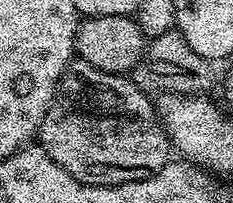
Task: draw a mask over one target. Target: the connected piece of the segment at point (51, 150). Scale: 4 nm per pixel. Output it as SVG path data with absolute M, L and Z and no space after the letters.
M80 60L70 62L68 73L61 79L57 97L43 118L39 145L51 160L55 160L55 164L59 164L59 168L75 176L75 180L85 186L118 186L151 178L171 161L169 135L155 113L150 95L128 77L108 74Z

